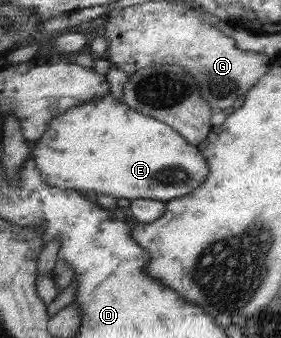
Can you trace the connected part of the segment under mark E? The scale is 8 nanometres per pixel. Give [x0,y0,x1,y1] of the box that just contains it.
[32,93,210,202]

